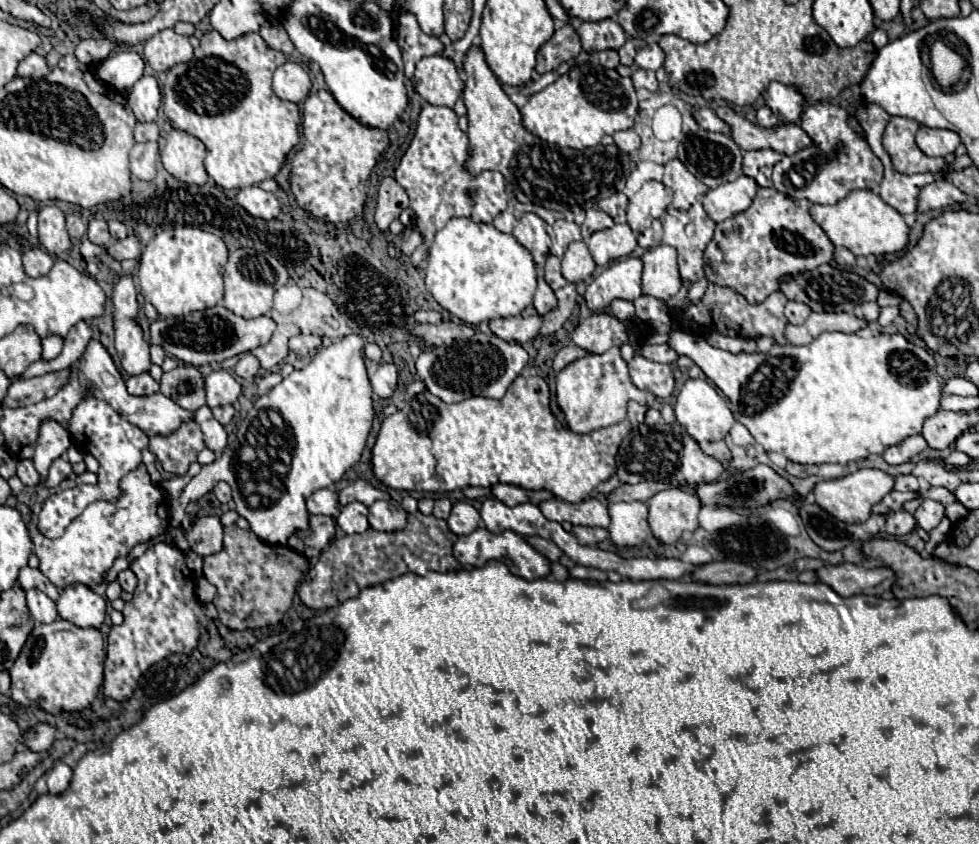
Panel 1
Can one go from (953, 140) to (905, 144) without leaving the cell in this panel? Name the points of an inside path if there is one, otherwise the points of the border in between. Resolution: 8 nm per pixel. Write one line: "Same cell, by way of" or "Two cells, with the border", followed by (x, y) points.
Two cells, with the border (920, 126), (916, 134), (916, 142), (919, 149), (929, 157), (945, 158)

